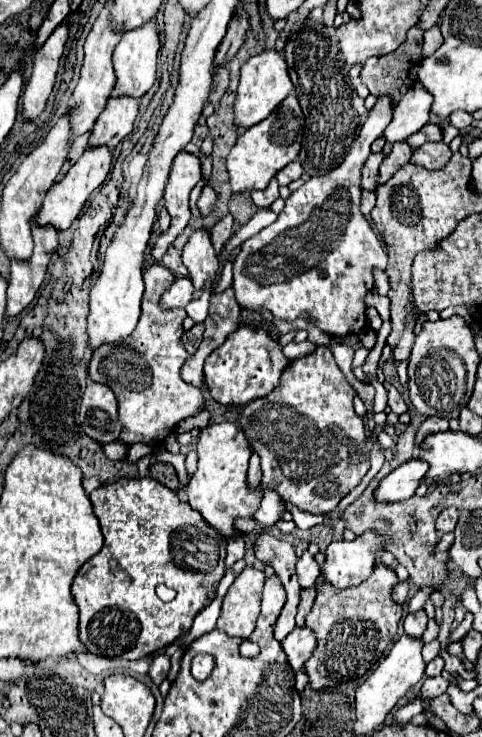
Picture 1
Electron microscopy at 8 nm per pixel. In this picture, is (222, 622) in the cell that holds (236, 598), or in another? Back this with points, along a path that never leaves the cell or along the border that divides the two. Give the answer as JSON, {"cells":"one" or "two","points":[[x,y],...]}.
{"cells":"one","points":[[239,607]]}

